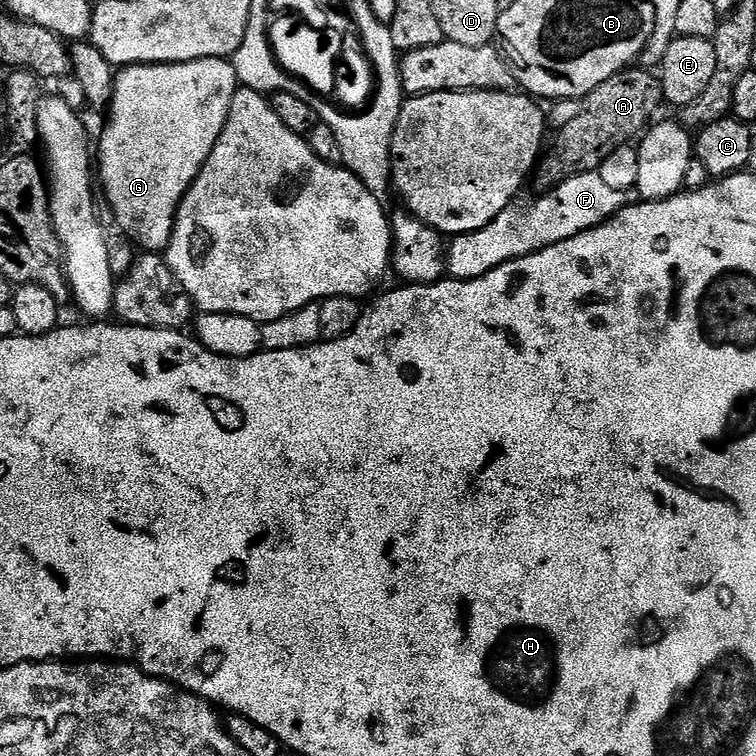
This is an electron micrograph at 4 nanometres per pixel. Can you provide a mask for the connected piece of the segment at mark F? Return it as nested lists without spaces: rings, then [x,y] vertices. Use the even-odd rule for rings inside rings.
[[[578,172],[569,176],[562,183],[555,185],[547,194],[540,194],[529,208],[513,206],[507,212],[498,214],[492,224],[488,224],[477,232],[467,232],[464,236],[457,236],[446,248],[446,272],[453,280],[473,280],[486,275],[490,270],[502,266],[511,260],[534,254],[546,246],[554,246],[558,242],[566,242],[578,234],[591,228],[597,228],[611,216],[615,216],[621,208],[625,207],[625,193],[612,189],[606,182],[602,182],[599,172]]]

